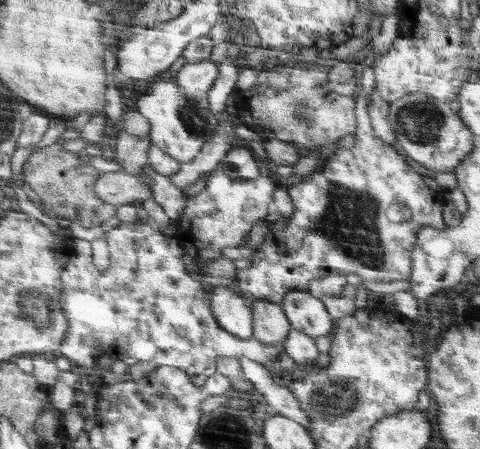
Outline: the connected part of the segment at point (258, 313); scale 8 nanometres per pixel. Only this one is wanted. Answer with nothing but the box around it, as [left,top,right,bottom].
[251,299,293,344]

